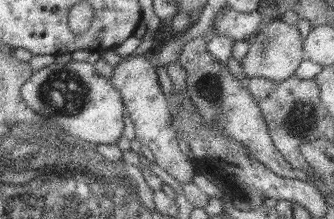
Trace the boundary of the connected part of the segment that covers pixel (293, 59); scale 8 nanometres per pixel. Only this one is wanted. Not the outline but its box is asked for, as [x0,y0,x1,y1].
[240,18,305,82]

